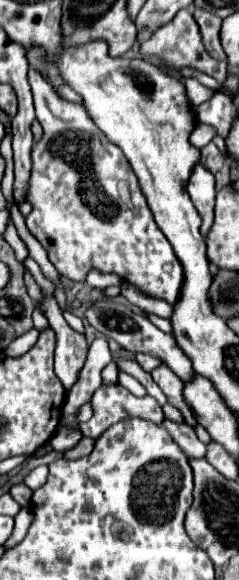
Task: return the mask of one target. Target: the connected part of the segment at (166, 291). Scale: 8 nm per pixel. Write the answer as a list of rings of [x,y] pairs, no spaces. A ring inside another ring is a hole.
[[[34,68],[28,70],[28,82],[34,94],[36,118],[44,130],[42,138],[32,146],[32,172],[26,190],[26,202],[32,204],[32,212],[26,216],[30,234],[44,246],[50,262],[64,278],[84,282],[90,270],[112,272],[124,282],[136,286],[140,292],[166,300],[168,304],[176,304],[182,290],[182,264],[174,256],[166,236],[158,232],[158,226],[150,216],[146,196],[142,196],[138,180],[134,172],[130,172],[130,164],[126,164],[120,148],[108,142],[102,132],[94,128],[94,122],[86,116],[86,110],[80,104],[60,98]]]

